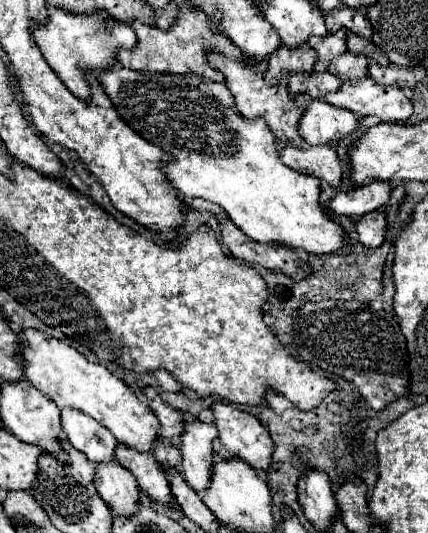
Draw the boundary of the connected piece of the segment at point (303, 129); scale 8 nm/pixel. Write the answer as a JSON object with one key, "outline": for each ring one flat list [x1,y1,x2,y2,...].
{"outline":[[311,100,299,120,299,134,307,144,317,146,341,140,345,134,353,132,357,124,353,112,331,106,323,100]]}

